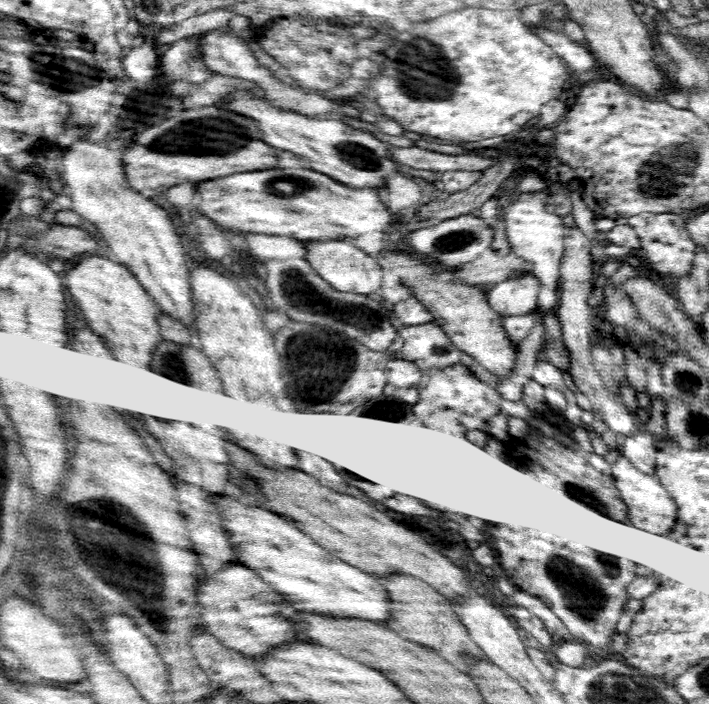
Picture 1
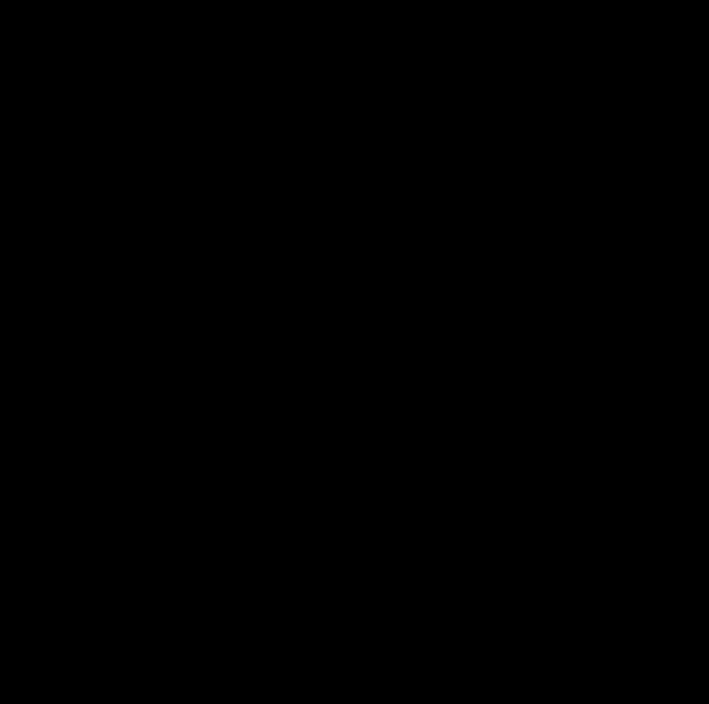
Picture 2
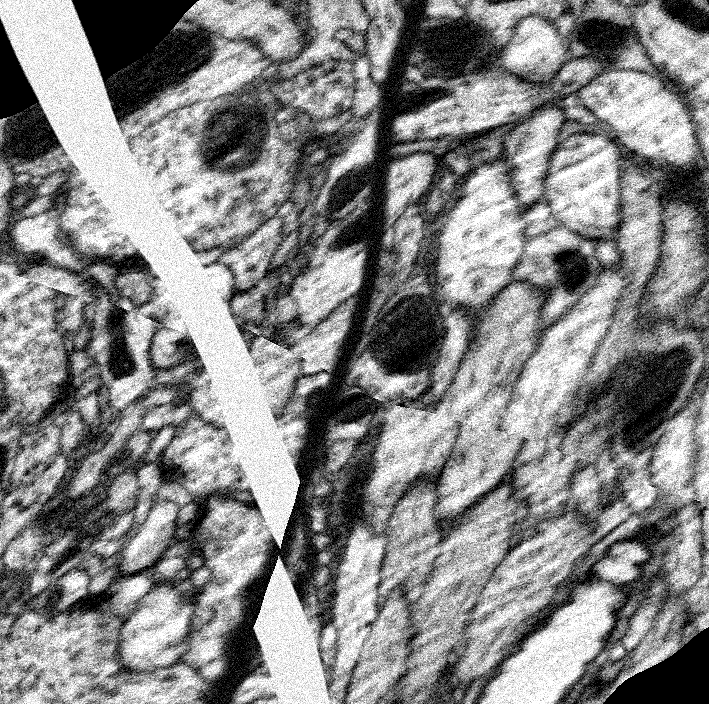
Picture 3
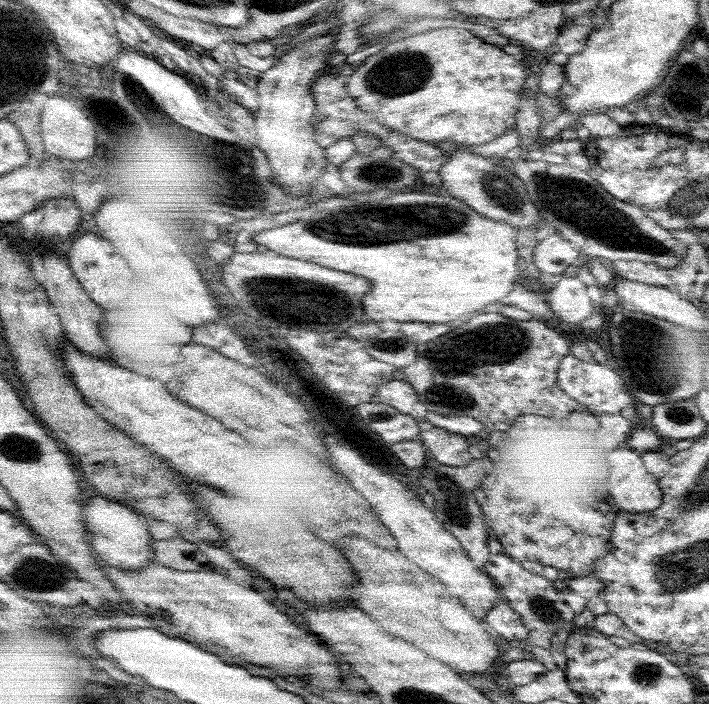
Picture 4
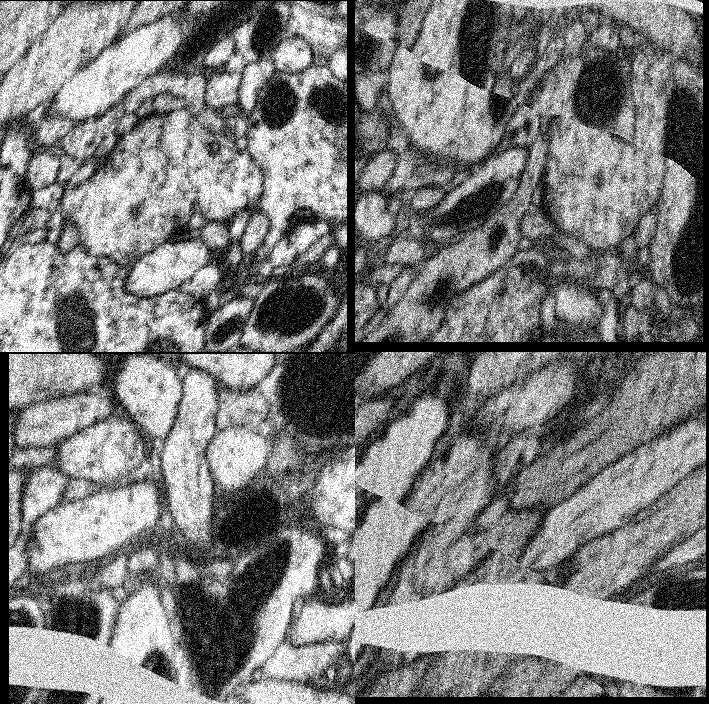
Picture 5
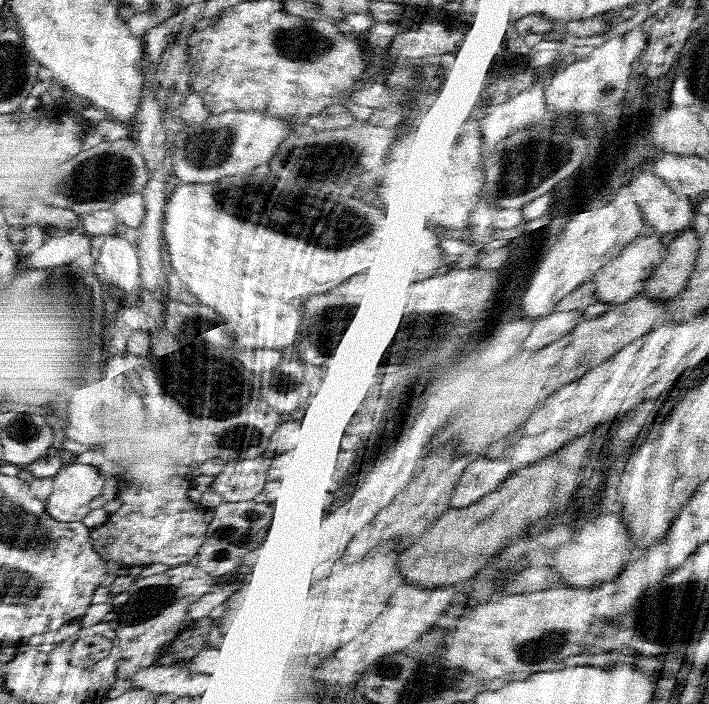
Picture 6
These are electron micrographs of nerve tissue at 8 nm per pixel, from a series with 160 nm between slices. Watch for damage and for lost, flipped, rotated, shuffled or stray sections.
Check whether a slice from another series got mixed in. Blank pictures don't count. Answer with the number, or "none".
none

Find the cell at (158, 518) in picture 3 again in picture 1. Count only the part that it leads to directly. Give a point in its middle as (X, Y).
(577, 275)

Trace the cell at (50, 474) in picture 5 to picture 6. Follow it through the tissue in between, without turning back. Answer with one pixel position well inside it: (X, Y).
(554, 326)

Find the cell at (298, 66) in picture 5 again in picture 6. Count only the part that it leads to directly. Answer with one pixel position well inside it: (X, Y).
(287, 437)

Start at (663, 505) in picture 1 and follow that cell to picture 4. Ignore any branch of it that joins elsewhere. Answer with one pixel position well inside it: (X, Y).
(635, 491)

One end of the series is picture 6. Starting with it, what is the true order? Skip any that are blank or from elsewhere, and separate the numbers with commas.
6, 4, 5, 3, 1

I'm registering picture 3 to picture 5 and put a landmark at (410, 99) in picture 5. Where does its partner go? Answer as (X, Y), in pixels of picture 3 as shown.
(333, 339)

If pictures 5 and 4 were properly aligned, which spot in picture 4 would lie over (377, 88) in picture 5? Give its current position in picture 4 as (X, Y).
(423, 325)

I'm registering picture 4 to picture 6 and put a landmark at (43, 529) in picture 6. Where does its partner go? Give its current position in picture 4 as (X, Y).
(651, 515)

